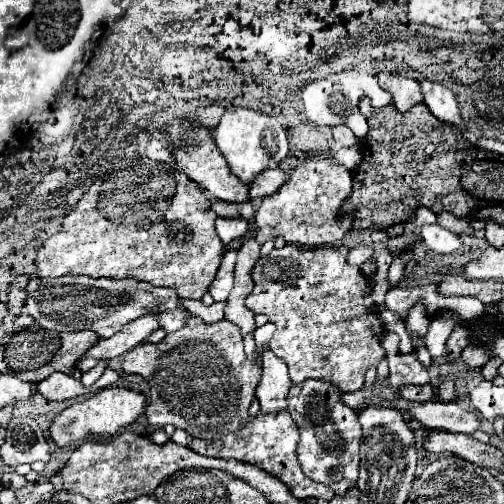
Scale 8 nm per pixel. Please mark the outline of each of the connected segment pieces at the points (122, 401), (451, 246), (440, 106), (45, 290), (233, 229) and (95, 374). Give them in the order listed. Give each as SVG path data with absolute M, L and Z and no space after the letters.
M110 386L110 388L96 392L94 396L62 410L50 426L50 436L58 446L68 446L74 440L86 440L88 436L92 436L92 438L114 436L120 428L136 422L136 418L144 412L144 406L146 406L146 396L142 392Z
M426 224L422 226L422 240L430 250L436 251L440 254L449 254L460 250L464 246L464 242L452 234L450 230L438 226L438 224Z
M430 80L420 82L420 86L422 86L422 94L424 94L424 104L430 108L430 112L436 118L440 118L440 122L448 122L458 128L464 126L464 120L460 116L458 102L456 102L452 90L448 90L442 84L430 82Z
M62 276L42 282L40 288L28 294L26 312L46 330L74 332L74 330L94 330L100 338L114 336L130 320L144 314L158 314L160 326L166 332L180 330L190 316L182 306L180 296L172 288L158 288L150 282L140 282L134 278L88 278L88 276Z
M216 218L216 232L222 240L222 244L230 244L236 238L242 238L246 234L248 222L246 220L230 220L230 218Z
M100 362L100 364L96 364L92 370L88 370L88 372L84 372L82 374L82 378L80 378L80 382L82 382L82 386L86 386L86 388L90 388L102 374L104 374L104 370L108 368L108 362Z

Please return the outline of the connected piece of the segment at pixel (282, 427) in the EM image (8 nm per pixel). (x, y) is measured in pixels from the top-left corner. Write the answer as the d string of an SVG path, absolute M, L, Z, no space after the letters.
M282 410L278 414L258 412L258 416L250 416L248 422L238 432L226 434L220 440L214 440L214 442L194 440L190 444L190 448L198 454L204 454L204 456L236 458L236 460L254 464L260 470L264 470L264 472L276 476L278 480L282 480L296 498L302 498L302 500L306 500L306 498L332 498L334 492L328 486L316 484L314 480L304 476L304 472L300 470L298 460L296 460L296 444L298 444L298 428L292 422L288 410Z

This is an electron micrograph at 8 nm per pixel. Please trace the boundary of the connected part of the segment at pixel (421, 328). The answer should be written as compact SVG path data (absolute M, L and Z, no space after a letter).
M418 300L410 310L408 310L408 316L404 320L406 324L406 330L410 334L418 334L418 338L424 342L426 340L426 332L428 332L428 326L432 322L432 316L426 312L426 304L422 300Z

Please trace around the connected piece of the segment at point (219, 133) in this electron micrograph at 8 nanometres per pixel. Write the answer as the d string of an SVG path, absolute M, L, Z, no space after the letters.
M250 108L228 110L214 130L214 142L220 154L224 154L232 174L236 174L246 184L250 184L252 178L256 178L256 174L264 172L266 168L276 168L278 162L288 156L288 140L284 128L274 118Z

